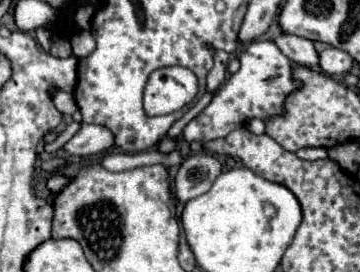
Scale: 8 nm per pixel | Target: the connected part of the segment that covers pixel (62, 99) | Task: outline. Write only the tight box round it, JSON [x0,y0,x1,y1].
[53,92,77,116]

